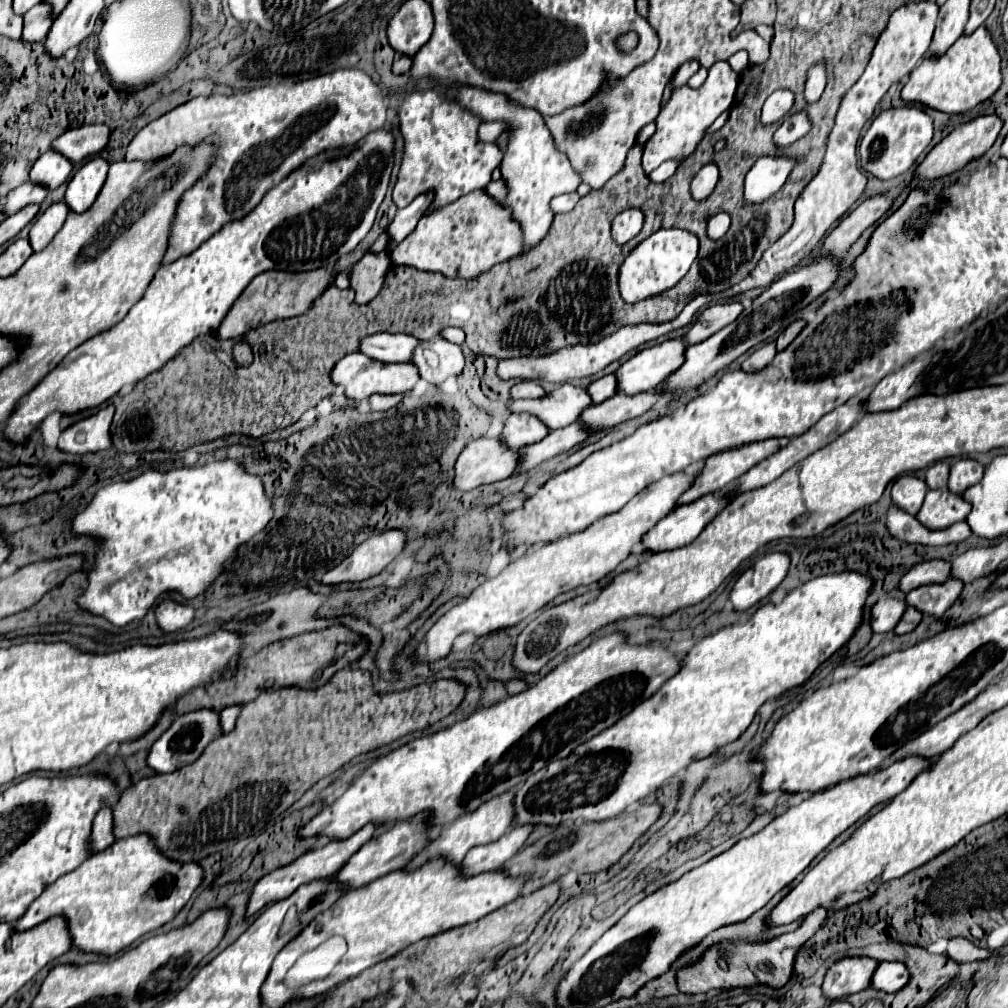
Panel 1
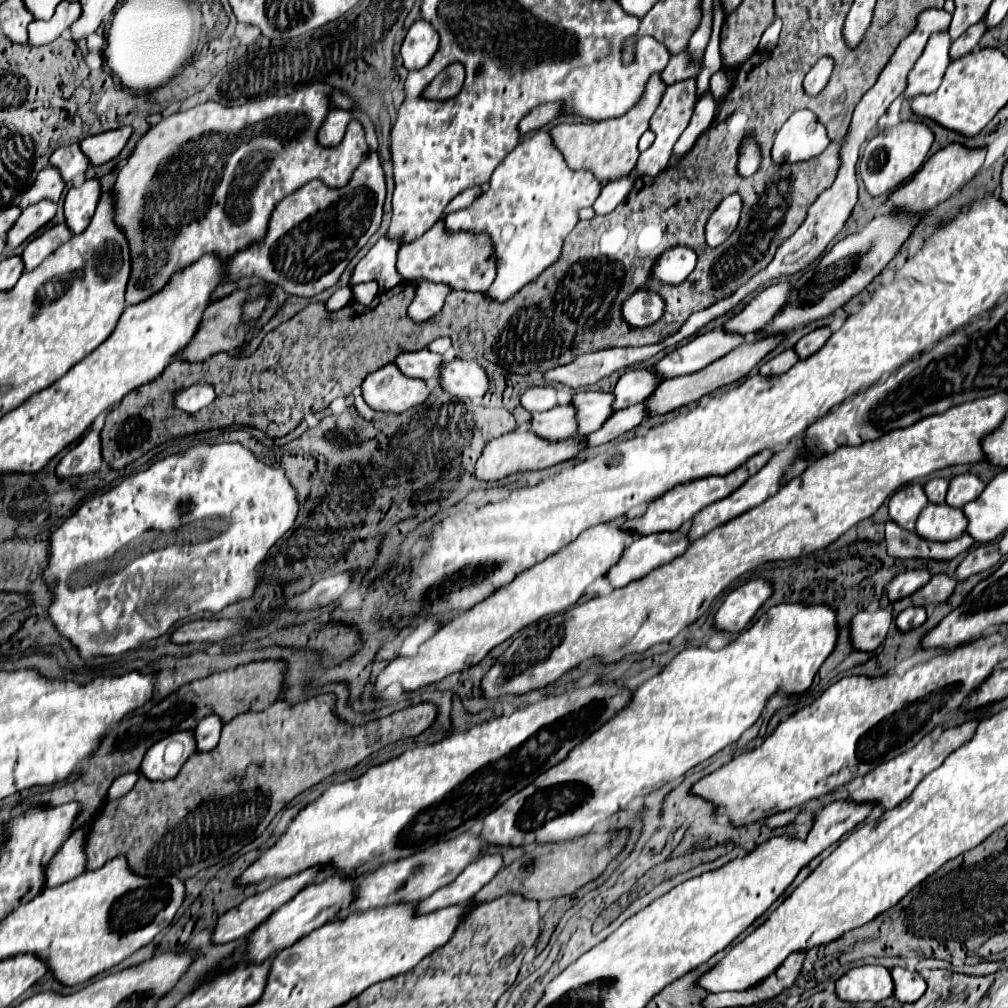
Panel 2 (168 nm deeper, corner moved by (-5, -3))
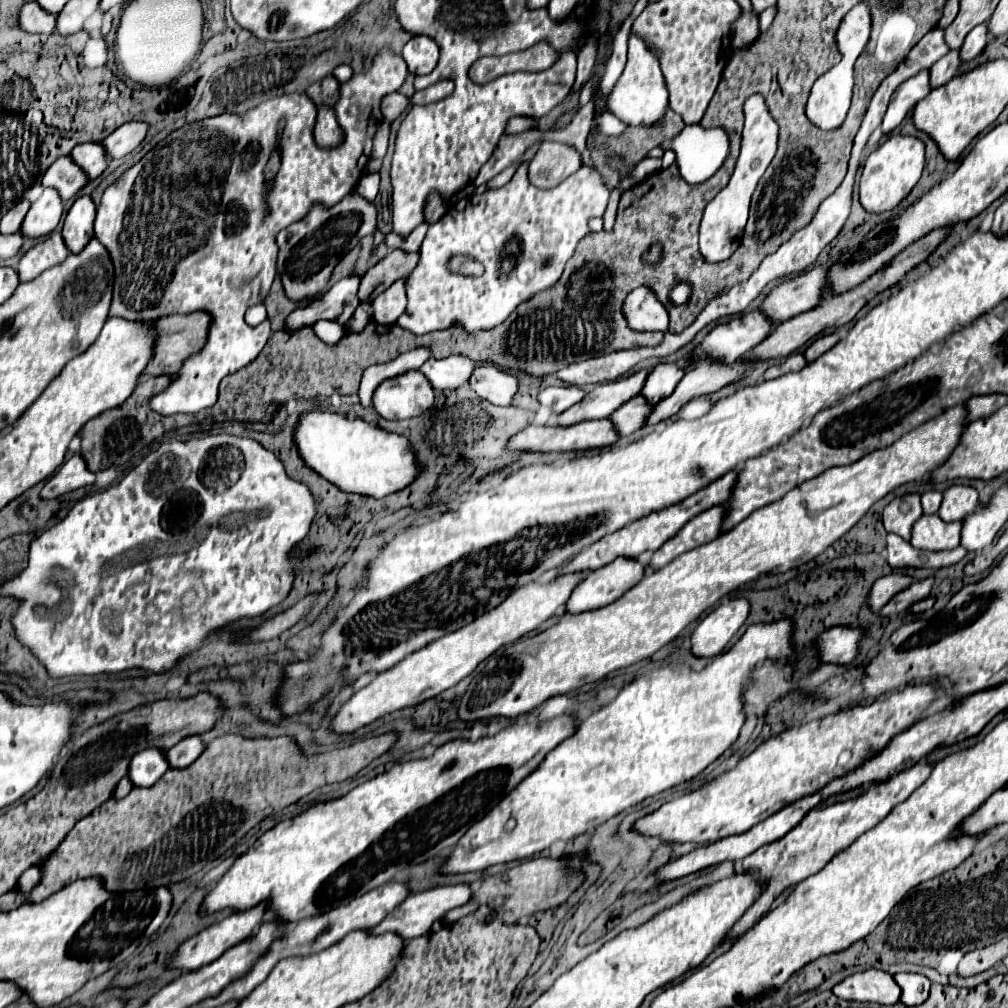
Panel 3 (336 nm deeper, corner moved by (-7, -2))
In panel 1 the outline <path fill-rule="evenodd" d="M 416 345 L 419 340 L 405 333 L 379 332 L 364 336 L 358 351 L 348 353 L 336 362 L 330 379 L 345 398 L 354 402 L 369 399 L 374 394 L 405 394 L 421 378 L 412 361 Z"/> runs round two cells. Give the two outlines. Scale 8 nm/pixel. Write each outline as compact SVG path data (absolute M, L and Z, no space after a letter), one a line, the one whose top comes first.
M379 332L364 336L359 350L364 355L384 363L405 363L412 360L419 340L405 333Z
M360 350L341 357L330 373L330 379L338 391L354 402L369 399L374 394L405 394L415 387L420 378L412 360L405 363L384 363L367 357Z

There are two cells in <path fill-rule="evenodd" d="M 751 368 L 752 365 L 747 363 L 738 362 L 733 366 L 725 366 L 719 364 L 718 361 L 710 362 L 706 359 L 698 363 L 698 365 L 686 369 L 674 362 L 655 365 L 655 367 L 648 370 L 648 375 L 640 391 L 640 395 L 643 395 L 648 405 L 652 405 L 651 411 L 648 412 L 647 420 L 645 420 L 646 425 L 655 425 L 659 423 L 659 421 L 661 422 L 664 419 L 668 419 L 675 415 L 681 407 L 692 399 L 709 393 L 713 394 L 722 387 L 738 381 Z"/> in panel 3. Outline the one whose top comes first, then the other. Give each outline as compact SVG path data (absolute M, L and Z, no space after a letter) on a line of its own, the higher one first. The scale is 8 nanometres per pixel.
M706 359L692 368L686 368L685 375L679 380L671 395L652 406L645 420L646 425L655 425L668 419L692 399L713 394L722 387L738 381L751 368L752 365L747 363L738 362L733 366L725 366L718 361L710 362Z
M659 363L648 370L640 395L648 405L656 405L659 400L671 395L679 380L685 375L685 369L676 363Z

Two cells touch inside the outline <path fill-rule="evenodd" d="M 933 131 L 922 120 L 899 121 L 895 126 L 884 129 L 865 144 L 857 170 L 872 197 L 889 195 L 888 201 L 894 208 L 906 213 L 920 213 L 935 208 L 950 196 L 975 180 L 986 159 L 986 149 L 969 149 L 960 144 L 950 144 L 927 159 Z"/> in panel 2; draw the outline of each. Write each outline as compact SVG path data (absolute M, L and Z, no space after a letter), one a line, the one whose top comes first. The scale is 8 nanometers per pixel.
M922 120L899 121L895 126L884 129L865 144L857 170L861 180L865 182L868 194L872 197L891 195L904 183L907 183L926 162L931 144L933 131Z
M950 144L946 148L938 150L918 170L907 183L896 188L888 197L888 201L894 208L901 209L906 213L920 213L935 208L945 202L950 196L959 193L963 187L975 180L981 172L986 159L986 149L969 149L960 144Z

